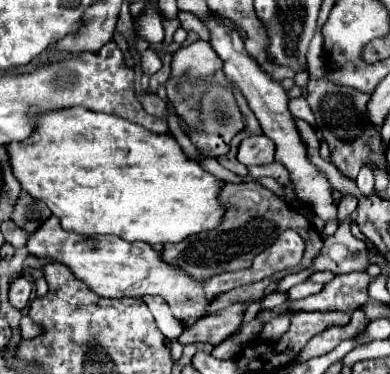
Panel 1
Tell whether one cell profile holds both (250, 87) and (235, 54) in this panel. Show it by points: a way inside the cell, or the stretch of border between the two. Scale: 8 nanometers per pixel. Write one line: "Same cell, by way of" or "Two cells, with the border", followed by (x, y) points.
Same cell, by way of (248, 70)

